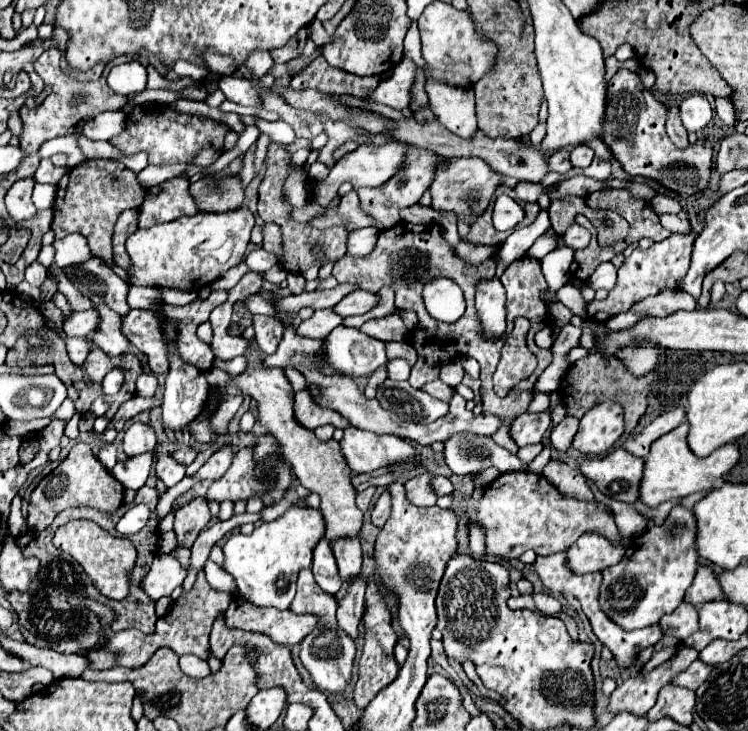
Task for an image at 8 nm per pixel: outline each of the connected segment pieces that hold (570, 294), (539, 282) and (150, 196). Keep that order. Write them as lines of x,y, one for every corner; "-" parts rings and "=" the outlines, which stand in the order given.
566,284
559,289
555,296
562,302
574,315
586,319
585,300
580,291
572,285
=
523,257
523,259
513,262
505,270
500,280
504,284
507,296
508,333
513,329
515,319
521,316
527,319
529,317
529,321
539,327
549,325
545,299
541,297
541,293
547,291
547,281
541,273
541,263
537,259
=
177,177
147,189
145,201
137,213
137,225
153,227
159,223
175,221
179,217
191,217
195,213
193,197
189,197
189,183
187,179

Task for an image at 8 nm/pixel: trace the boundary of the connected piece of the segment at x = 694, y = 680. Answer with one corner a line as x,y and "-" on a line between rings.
693,661
685,671
681,671
679,675
675,675
673,679
671,679
671,683
673,685
681,685
681,687
687,687
687,689
697,689
707,677
709,677
709,673
713,671
713,667
709,667
709,665
703,665
703,661

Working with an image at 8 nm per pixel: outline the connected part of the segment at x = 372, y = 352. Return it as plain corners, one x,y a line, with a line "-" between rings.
339,325
325,341
323,365
325,373
349,373
351,377
367,377
385,363
385,343
353,327

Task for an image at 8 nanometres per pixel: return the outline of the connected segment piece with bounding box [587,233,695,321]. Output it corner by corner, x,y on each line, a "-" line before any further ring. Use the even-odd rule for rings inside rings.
673,233
669,239
653,243
649,249
635,247
631,251
631,255
625,257
623,265
617,271
617,285
609,291
607,299
588,302
587,315
595,321
607,321
609,317
613,317
617,313
629,311
631,305
635,305
637,301
643,301
645,297
657,295
665,289
675,289
675,281
685,277
685,273
689,269
693,241
695,241
695,233
689,233
689,235

